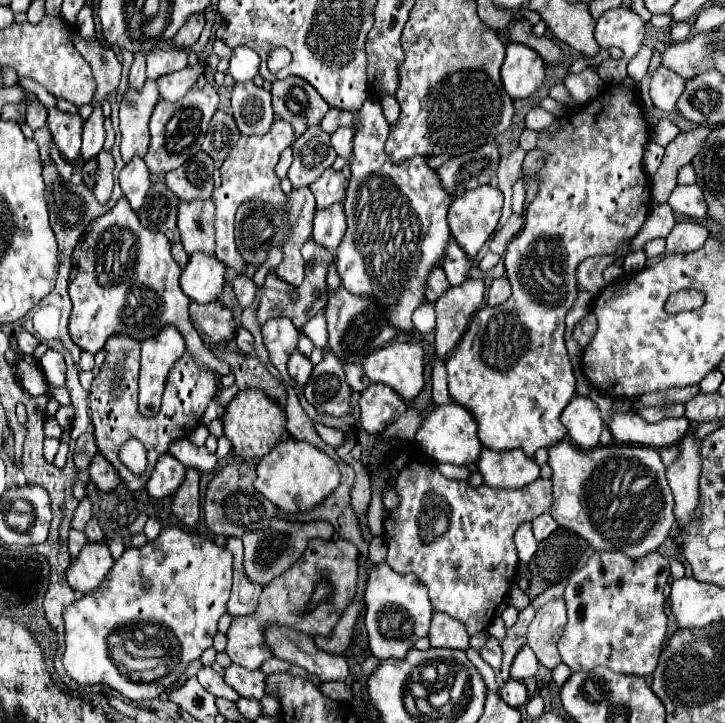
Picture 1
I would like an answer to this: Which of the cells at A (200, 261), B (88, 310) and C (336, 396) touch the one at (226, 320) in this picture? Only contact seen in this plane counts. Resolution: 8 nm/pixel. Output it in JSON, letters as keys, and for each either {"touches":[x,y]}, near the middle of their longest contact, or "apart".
{"A":{"touches":[204,303]},"B":{"touches":[194,327]},"C":"apart"}

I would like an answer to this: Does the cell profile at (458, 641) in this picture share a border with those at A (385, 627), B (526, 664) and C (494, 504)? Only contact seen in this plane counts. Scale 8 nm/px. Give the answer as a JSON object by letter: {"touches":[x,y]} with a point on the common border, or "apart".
{"A":{"touches":[429,624]},"B":"apart","C":{"touches":[455,619]}}

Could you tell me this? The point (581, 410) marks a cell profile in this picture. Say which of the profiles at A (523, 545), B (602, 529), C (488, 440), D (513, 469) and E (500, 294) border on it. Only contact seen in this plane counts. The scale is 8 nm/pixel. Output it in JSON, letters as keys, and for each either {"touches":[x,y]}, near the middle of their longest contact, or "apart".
{"A":"apart","B":{"touches":[580,449]},"C":{"touches":[561,420]},"D":"apart","E":"apart"}

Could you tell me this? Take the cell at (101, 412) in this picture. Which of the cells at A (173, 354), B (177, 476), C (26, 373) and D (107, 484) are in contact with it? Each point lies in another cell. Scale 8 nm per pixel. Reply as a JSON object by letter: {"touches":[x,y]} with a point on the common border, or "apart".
{"A":{"touches":[164,385]},"B":{"touches":[153,470]},"C":"apart","D":{"touches":[111,465]}}

